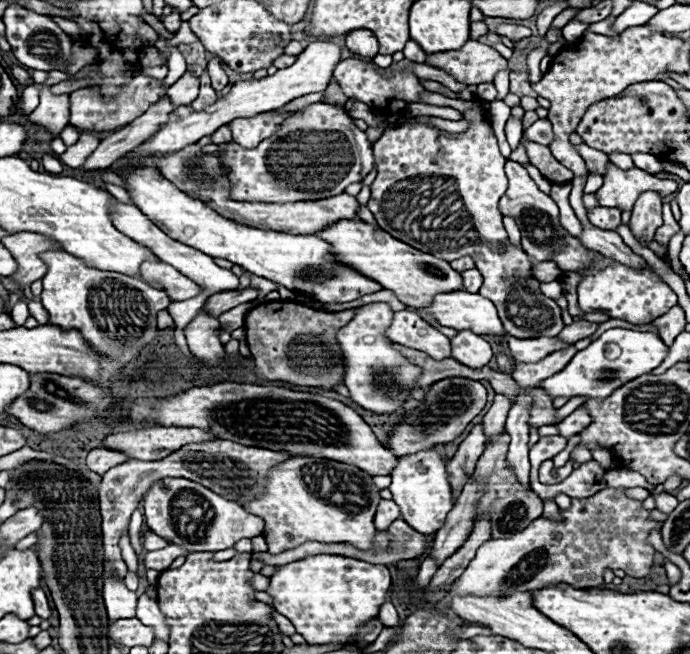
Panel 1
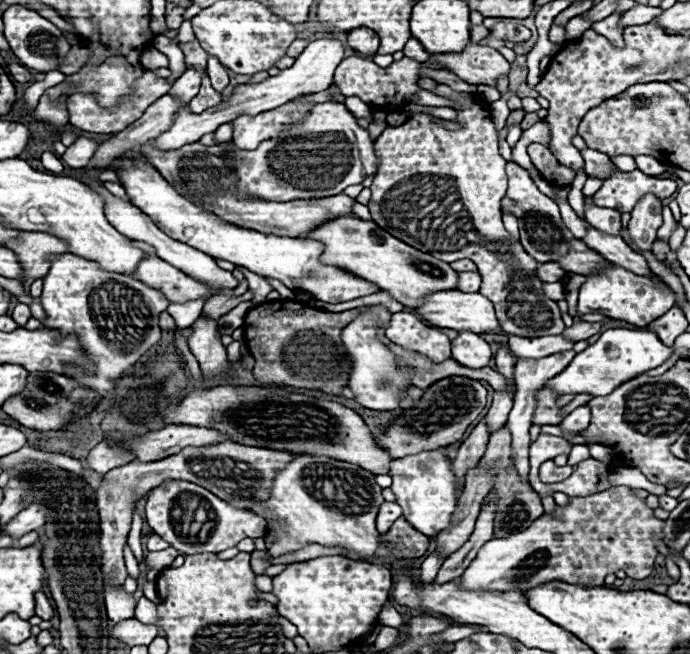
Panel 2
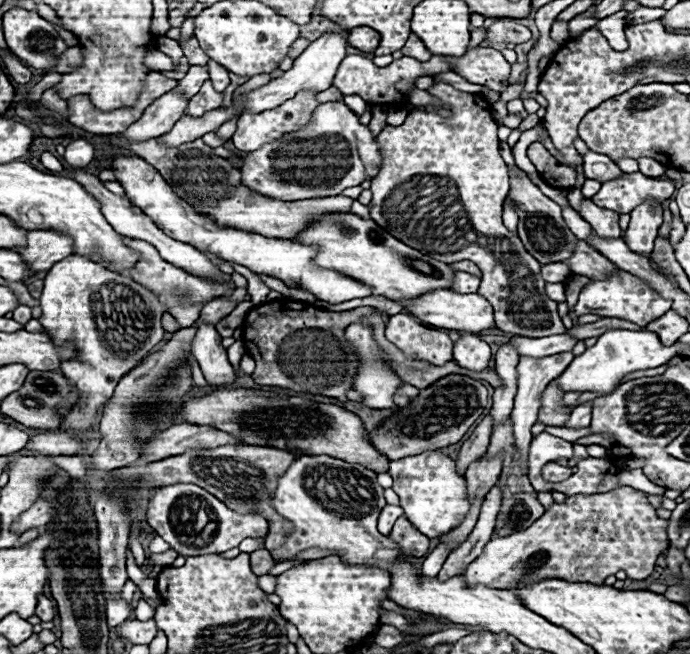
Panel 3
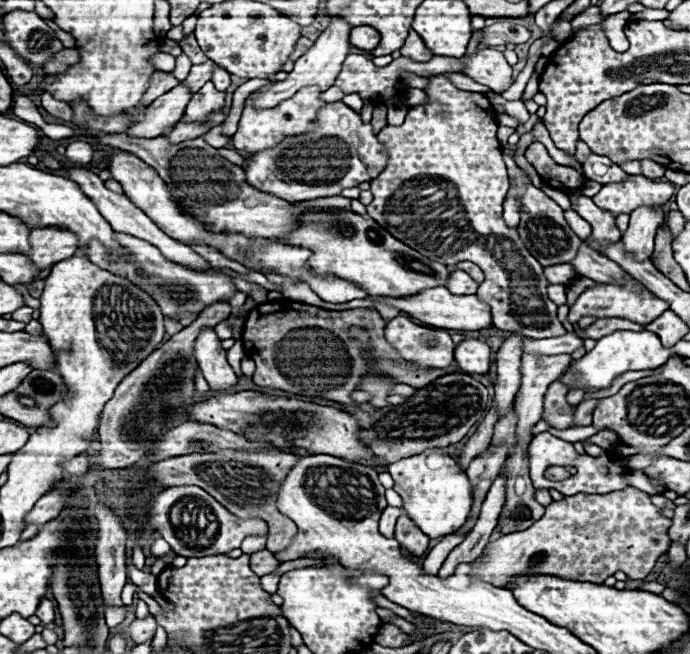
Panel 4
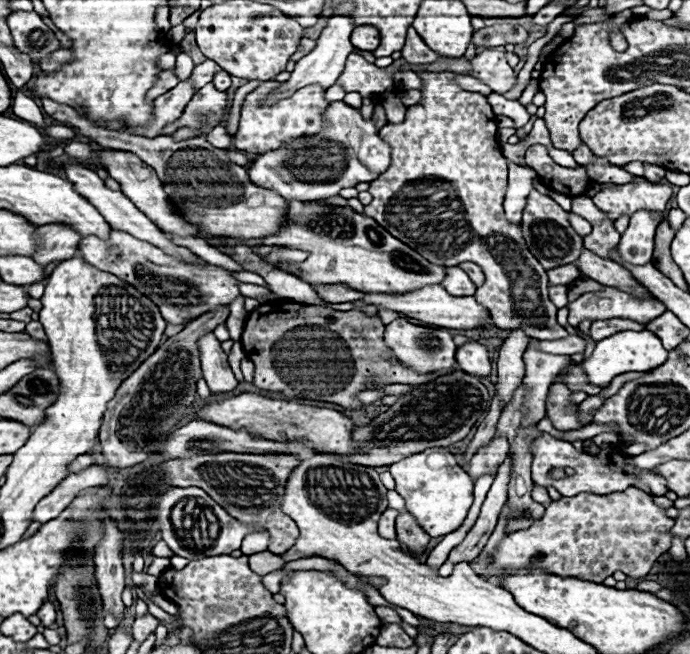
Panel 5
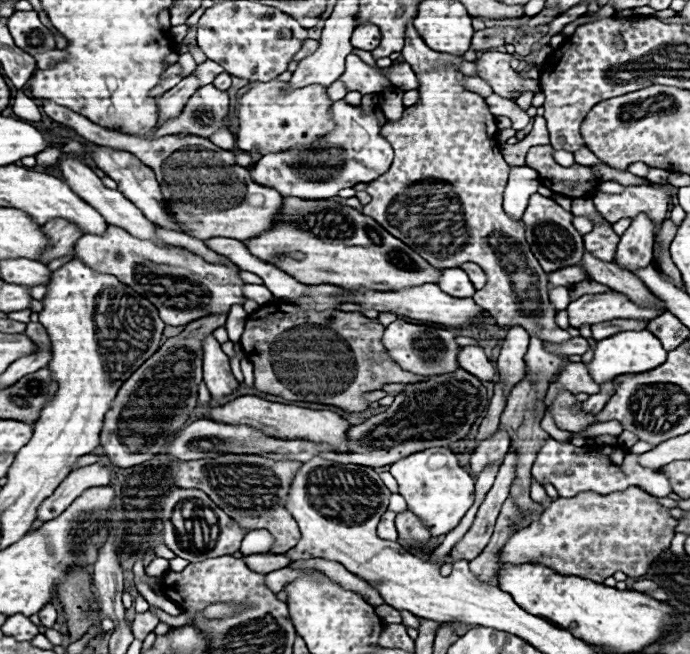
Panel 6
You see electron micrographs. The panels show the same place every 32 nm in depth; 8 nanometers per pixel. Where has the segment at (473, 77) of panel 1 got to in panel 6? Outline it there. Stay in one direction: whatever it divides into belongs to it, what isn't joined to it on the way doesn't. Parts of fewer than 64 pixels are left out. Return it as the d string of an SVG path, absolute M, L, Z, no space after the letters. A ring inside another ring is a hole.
M484 52L482 58L478 58L474 64L478 66L480 78L490 82L492 90L502 98L510 98L514 94L520 96L524 92L540 92L538 80L520 78L520 74L510 68L510 54Z

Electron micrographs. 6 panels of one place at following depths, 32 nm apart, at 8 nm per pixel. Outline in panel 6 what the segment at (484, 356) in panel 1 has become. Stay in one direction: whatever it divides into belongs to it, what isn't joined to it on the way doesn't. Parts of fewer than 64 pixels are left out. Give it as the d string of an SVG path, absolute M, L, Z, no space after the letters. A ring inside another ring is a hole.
M464 346L458 354L458 364L460 364L460 368L468 370L470 374L474 374L476 378L486 380L486 382L492 382L496 376L492 362L488 360L484 348L480 348L480 346Z

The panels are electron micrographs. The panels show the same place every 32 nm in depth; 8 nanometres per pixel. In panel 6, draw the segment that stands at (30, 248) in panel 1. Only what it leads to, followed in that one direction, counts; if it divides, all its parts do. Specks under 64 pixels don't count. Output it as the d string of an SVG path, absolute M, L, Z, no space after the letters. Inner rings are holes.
M54 218L50 222L46 222L42 226L42 232L48 238L48 248L46 252L40 256L40 260L44 264L48 264L54 258L60 256L68 256L74 252L74 242L82 236L82 230L78 230L78 226L74 226L72 222L66 222L62 218Z

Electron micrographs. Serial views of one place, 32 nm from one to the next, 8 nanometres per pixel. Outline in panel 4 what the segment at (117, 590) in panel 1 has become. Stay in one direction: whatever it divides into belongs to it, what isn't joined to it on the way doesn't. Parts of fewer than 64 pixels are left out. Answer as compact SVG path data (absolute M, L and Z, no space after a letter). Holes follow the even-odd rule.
M122 606L122 608L108 608L106 610L106 624L110 628L118 626L124 618L126 618L126 606Z

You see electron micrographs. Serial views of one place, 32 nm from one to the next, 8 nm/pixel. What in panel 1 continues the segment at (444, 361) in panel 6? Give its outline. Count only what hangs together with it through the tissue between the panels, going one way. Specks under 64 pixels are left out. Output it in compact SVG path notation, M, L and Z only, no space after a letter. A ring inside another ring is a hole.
M414 308L394 312L394 320L386 330L386 336L394 344L426 352L434 360L450 358L450 338L422 320Z

